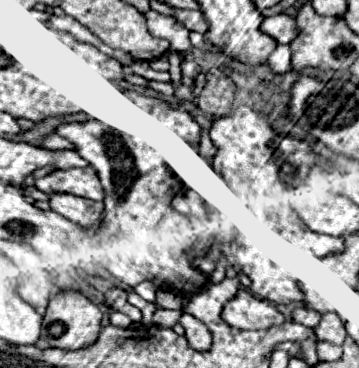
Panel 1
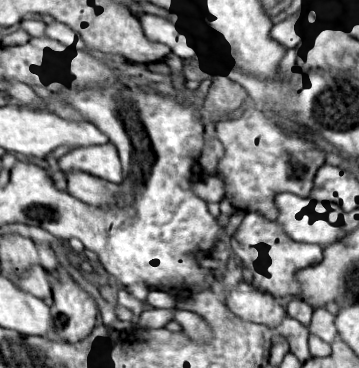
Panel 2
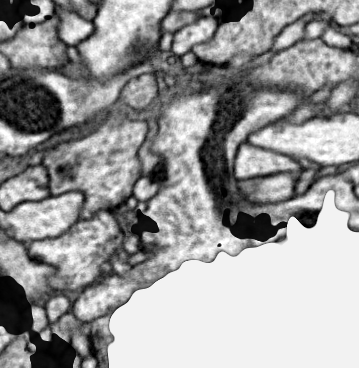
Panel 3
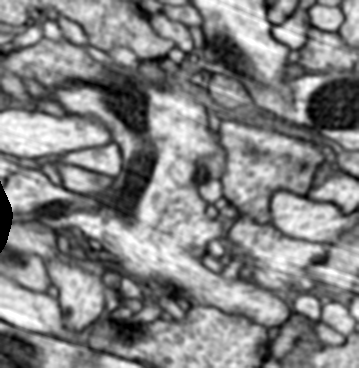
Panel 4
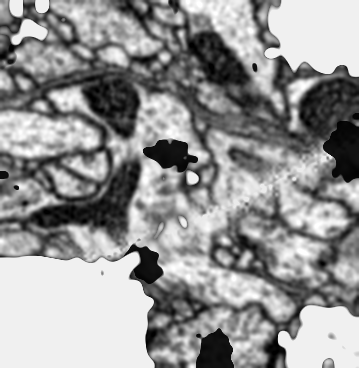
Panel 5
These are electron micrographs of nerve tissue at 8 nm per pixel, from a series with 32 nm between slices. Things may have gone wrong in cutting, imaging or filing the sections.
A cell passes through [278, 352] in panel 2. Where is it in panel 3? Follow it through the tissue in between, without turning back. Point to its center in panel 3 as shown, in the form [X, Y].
[81, 343]

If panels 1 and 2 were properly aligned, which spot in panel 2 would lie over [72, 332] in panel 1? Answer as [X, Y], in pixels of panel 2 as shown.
[72, 327]

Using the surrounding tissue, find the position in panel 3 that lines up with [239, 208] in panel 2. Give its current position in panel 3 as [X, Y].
[116, 206]

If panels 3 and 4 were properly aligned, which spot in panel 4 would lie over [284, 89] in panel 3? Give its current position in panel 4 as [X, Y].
[76, 87]

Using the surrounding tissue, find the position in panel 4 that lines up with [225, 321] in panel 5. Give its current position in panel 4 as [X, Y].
[213, 324]

